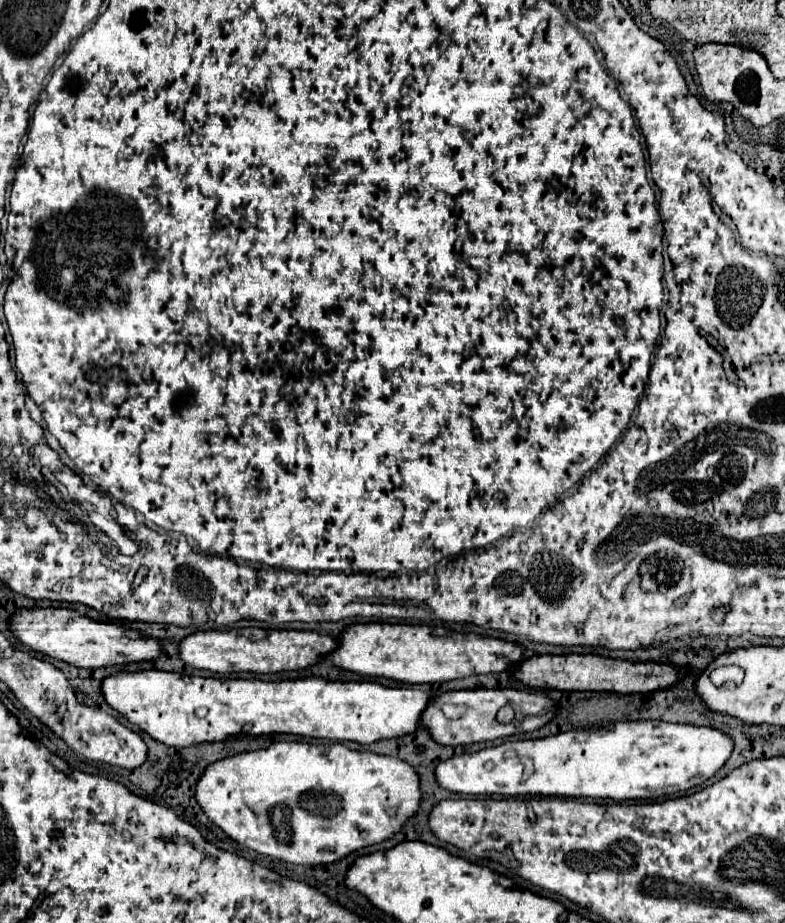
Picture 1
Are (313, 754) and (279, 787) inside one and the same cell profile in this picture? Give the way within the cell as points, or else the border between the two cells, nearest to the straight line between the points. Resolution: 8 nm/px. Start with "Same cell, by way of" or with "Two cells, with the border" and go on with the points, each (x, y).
Same cell, by way of (295, 770)

